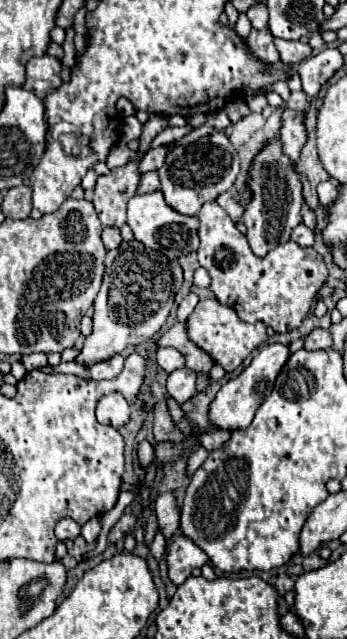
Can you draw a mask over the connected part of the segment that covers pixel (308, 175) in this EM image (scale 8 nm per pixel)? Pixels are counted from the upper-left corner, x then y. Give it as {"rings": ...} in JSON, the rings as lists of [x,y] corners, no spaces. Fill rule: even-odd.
{"rings":[[[314,103],[306,109],[306,125],[308,125],[308,141],[302,149],[302,155],[300,155],[296,165],[298,165],[300,175],[302,175],[306,205],[312,211],[316,211],[318,205],[320,205],[316,187],[318,187],[318,183],[328,179],[328,173],[322,167],[322,163],[318,159],[318,151],[316,151],[316,107],[314,107]]]}

